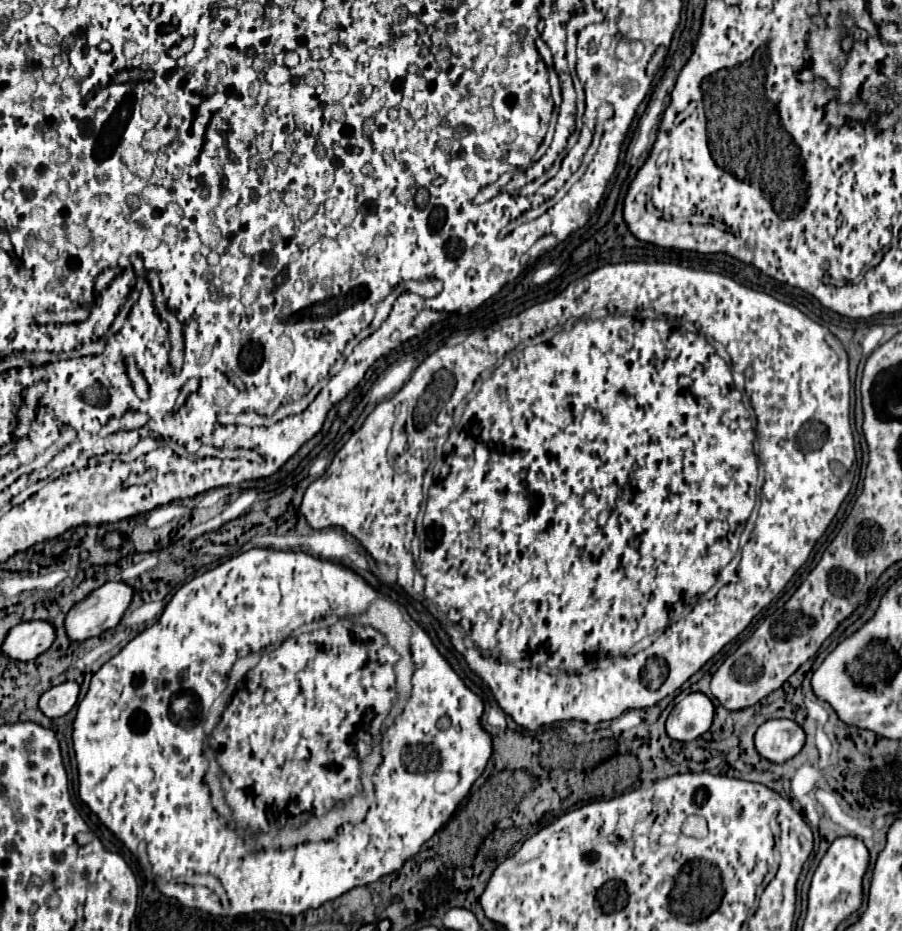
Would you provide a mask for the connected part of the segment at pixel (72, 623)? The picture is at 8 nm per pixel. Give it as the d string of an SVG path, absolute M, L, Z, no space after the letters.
M109 581L79 601L65 619L69 639L85 641L115 629L133 601L133 587L123 581Z

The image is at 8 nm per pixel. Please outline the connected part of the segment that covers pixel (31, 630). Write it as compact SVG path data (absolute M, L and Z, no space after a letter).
M27 621L15 625L5 641L1 651L17 661L33 661L45 653L55 641L55 627L51 621Z

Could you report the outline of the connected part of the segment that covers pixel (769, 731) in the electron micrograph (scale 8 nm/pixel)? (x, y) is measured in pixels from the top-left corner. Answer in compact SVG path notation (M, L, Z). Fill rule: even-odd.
M791 719L765 721L755 733L755 747L761 757L783 763L795 757L805 745L805 731Z

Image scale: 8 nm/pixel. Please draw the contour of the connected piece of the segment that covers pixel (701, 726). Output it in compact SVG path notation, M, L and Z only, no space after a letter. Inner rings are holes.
M691 693L673 707L667 719L667 733L675 741L693 741L711 727L713 713L713 701L707 695Z

